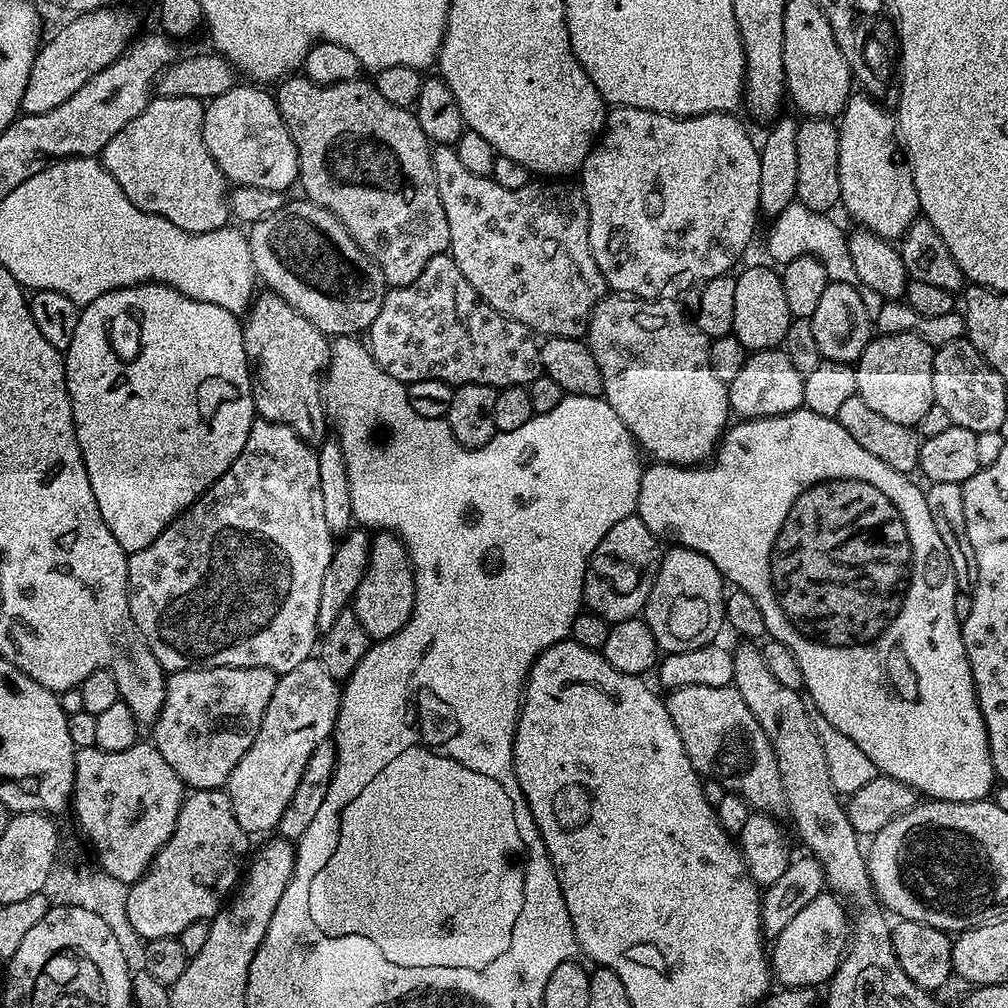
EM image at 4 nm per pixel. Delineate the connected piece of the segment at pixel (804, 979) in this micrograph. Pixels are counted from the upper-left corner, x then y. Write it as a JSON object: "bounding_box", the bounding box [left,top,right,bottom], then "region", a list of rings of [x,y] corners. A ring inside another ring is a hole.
{"bounding_box":[770,890,850,989],"region":[[[825,890],[786,925],[782,934],[771,941],[770,967],[773,977],[781,980],[784,988],[815,989],[818,984],[824,986],[831,980],[844,961],[850,943],[850,916],[844,913],[843,907],[845,905],[831,891]]]}

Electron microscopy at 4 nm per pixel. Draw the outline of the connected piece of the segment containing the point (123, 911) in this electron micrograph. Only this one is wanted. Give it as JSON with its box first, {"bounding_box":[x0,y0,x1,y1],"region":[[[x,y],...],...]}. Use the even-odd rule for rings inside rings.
{"bounding_box":[43,862,146,971],"region":[[[58,862],[52,868],[50,875],[46,878],[46,886],[43,892],[46,894],[48,901],[55,907],[62,905],[80,906],[84,910],[91,910],[98,917],[102,917],[106,926],[114,933],[114,938],[121,947],[122,956],[126,958],[127,966],[130,970],[141,971],[144,969],[146,962],[145,946],[146,942],[134,929],[130,923],[127,913],[127,899],[131,885],[111,878],[99,870],[88,870],[72,864]]]}

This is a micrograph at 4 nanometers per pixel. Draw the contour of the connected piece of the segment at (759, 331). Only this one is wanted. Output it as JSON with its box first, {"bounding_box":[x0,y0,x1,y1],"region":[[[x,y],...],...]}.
{"bounding_box":[731,268,794,353],"region":[[[748,268],[736,276],[731,335],[736,336],[749,353],[780,348],[786,338],[786,330],[794,319],[790,314],[790,305],[786,302],[786,290],[782,290],[780,272],[772,268]]]}

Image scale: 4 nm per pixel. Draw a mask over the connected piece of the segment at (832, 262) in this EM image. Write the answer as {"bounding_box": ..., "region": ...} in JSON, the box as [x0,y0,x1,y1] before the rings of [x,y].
{"bounding_box":[768,202,860,285],"region":[[[794,202],[782,210],[771,221],[772,229],[768,232],[768,252],[783,266],[799,256],[813,256],[822,262],[829,281],[859,285],[860,279],[854,270],[854,261],[850,259],[848,236],[832,221],[831,215],[815,212],[799,202]]]}

